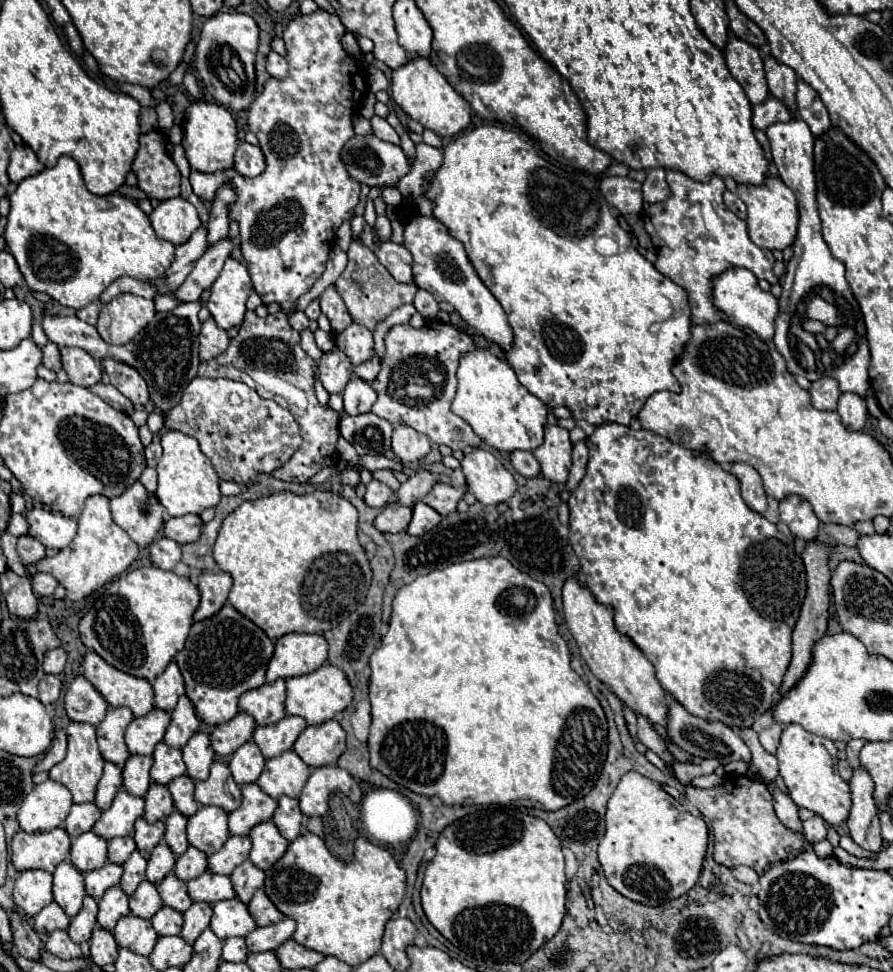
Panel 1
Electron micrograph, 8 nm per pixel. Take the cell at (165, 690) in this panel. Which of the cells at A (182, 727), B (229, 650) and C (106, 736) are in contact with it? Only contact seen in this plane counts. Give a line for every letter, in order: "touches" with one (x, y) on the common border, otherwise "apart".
A: touches (177, 703)
B: touches (181, 675)
C: apart

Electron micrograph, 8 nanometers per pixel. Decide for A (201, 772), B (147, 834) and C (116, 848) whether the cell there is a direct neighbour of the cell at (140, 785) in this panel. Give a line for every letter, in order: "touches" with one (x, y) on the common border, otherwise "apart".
A: apart
B: apart
C: apart

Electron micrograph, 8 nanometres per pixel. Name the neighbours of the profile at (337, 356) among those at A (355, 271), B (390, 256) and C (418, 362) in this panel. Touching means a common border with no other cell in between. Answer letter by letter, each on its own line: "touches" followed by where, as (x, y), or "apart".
A: apart
B: apart
C: apart

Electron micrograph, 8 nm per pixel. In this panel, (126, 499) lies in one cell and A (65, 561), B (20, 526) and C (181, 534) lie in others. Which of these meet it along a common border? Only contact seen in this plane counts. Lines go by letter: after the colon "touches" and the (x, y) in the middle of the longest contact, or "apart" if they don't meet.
A: touches (122, 528)
B: apart
C: touches (162, 525)

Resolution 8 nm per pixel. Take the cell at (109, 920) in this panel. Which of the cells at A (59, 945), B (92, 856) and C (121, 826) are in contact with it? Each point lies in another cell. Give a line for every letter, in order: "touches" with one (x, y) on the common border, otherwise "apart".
A: apart
B: apart
C: apart

